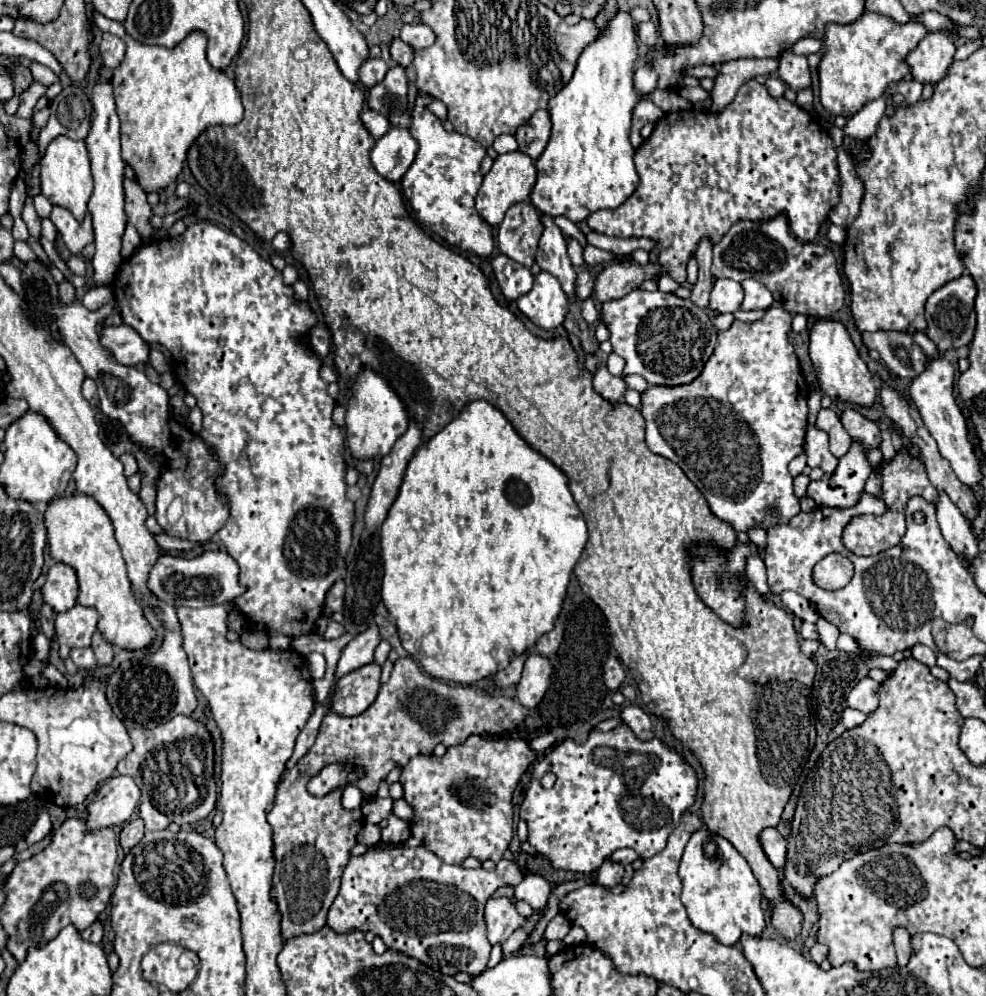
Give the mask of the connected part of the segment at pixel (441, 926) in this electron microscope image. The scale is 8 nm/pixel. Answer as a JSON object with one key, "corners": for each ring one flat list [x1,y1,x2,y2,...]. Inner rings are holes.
{"corners":[[424,847,374,849,360,857,350,857,342,873,340,891,328,911,328,927,338,933,352,929,360,929,364,933,372,931,384,939,388,949,428,963,444,975,456,975,458,971,480,975,486,969,492,949,486,939,484,905,498,887,518,885,522,877,524,873,520,867,506,859,496,865,496,871,486,871,482,867,464,869,446,865],[396,857,406,857,406,865,396,869]]}

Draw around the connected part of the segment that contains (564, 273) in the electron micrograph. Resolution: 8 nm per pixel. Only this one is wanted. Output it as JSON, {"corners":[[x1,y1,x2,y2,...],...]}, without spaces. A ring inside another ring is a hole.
{"corners":[[540,215,540,219,544,223,544,233,540,237,536,263,560,281,564,293,568,295,568,299,572,303,576,297,576,271,566,253,566,239,564,239,562,231,556,227,552,217]]}

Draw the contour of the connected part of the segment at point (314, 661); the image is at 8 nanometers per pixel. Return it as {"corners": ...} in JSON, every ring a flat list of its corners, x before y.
{"corners":[[310,653,310,655,306,657,306,661,308,661,310,675,312,675,314,679,324,677,324,671,326,671,326,659,324,659,322,653]]}

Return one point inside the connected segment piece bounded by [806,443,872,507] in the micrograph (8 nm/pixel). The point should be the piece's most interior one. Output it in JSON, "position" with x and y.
{"position":[842,489]}

